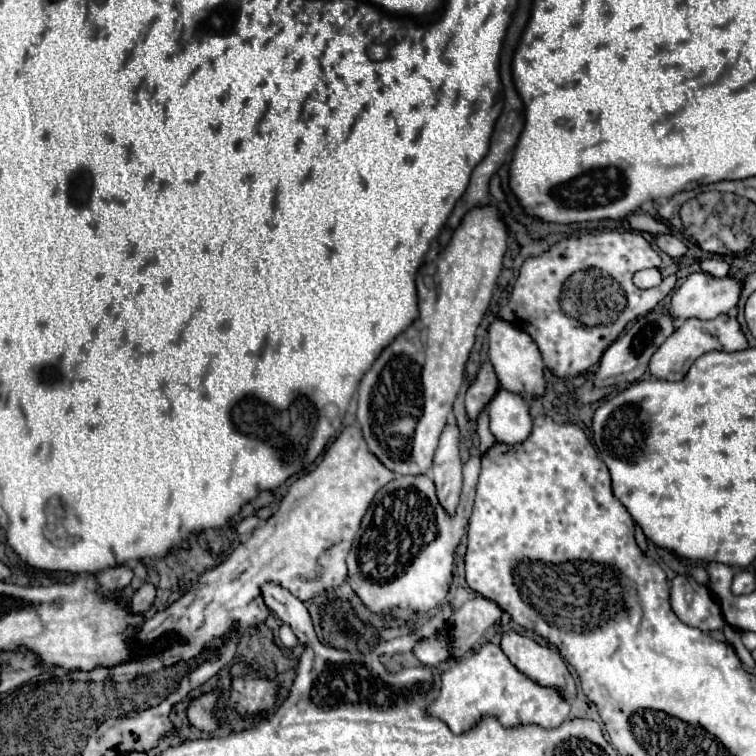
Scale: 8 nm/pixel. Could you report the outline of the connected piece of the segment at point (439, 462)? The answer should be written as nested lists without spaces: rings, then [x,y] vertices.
[[[448,423],[440,435],[440,445],[434,455],[430,477],[436,487],[436,497],[448,515],[454,515],[462,489],[462,461],[458,451],[458,427]]]

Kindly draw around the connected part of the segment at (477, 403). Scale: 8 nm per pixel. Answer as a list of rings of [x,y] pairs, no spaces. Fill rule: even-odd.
[[[478,369],[474,383],[468,387],[466,391],[466,417],[468,419],[478,419],[480,411],[492,401],[492,397],[496,395],[496,391],[500,389],[498,377],[494,373],[494,369]]]

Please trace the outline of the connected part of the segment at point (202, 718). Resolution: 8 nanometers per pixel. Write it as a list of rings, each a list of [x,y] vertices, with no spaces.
[[[212,691],[208,695],[194,699],[194,703],[188,707],[188,719],[194,727],[198,727],[202,731],[214,731],[218,727],[218,721],[212,717],[212,709],[214,709],[218,697],[220,697],[220,693]]]

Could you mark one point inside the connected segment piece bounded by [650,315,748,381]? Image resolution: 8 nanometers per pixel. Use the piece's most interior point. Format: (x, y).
(693, 338)

